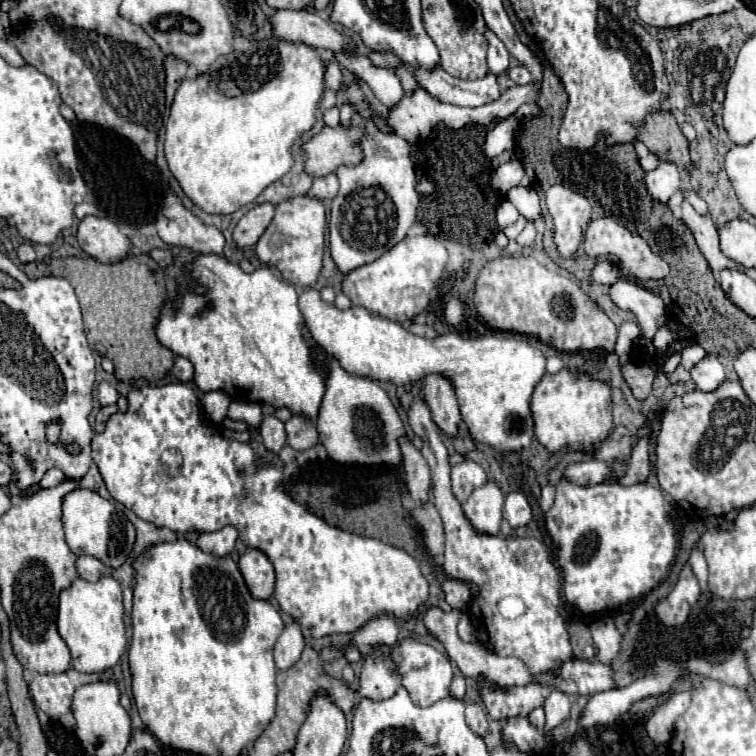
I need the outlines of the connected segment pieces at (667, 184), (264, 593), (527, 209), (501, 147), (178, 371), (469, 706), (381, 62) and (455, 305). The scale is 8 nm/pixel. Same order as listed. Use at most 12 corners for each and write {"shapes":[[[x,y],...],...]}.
{"shapes":[[[670,161],[646,173],[654,201],[666,203],[680,189],[680,171]],[[258,549],[238,565],[252,597],[270,599],[274,567]],[[532,187],[508,191],[512,205],[528,219],[540,219],[540,201]],[[498,123],[488,131],[482,155],[494,159],[514,149],[518,123]],[[176,357],[172,373],[178,381],[190,383],[194,365],[186,357]],[[480,701],[466,703],[466,723],[478,735],[488,731]],[[370,53],[378,67],[396,67],[400,59],[394,55]],[[458,299],[446,305],[444,317],[450,327],[464,321],[464,305]]]}

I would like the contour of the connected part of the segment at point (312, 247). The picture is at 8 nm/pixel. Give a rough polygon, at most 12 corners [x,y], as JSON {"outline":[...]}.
{"outline":[[294,197],[254,245],[302,289],[322,269],[326,211]]}

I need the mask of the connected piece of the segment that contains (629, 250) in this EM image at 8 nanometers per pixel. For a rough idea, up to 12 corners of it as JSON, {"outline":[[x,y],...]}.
{"outline":[[616,217],[588,223],[586,254],[616,255],[636,279],[664,279],[668,263]]}

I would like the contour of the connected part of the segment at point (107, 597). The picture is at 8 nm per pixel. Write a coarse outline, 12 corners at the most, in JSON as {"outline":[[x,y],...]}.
{"outline":[[78,577],[58,631],[76,671],[114,667],[128,645],[120,583]]}

